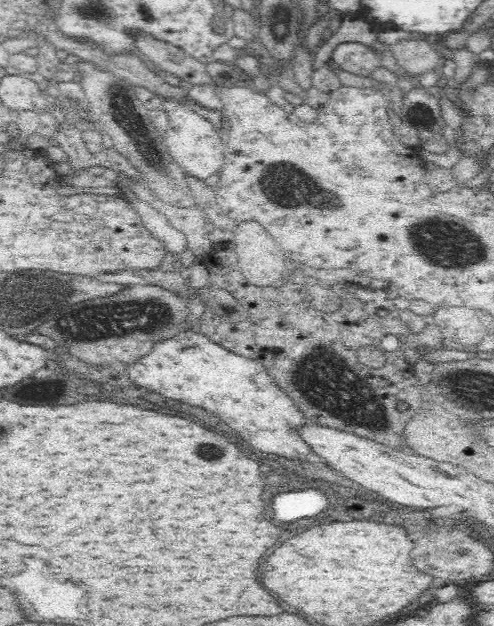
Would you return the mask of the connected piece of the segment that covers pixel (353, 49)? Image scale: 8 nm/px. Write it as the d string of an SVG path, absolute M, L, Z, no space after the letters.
M359 42L338 44L333 51L332 59L342 70L350 73L367 71L367 74L370 75L381 67L381 59L375 56L371 46Z

